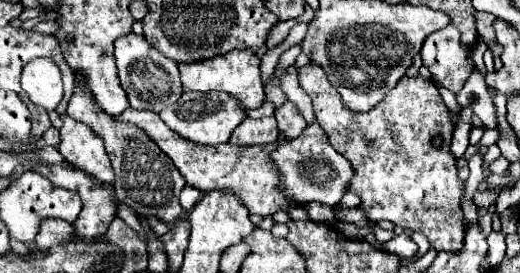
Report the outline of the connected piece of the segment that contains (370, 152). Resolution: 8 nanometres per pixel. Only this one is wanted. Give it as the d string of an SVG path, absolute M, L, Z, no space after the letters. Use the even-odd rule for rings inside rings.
M314 63L300 67L298 81L304 87L304 91L312 97L316 121L326 131L330 145L354 165L356 177L350 183L350 191L354 191L362 199L360 207L364 209L366 217L370 217L370 221L374 223L386 219L386 221L392 221L394 225L402 225L402 229L420 231L428 237L430 245L436 251L458 253L458 249L462 249L464 245L464 235L466 235L462 225L464 215L460 209L464 183L458 179L456 159L450 153L450 139L454 133L454 125L450 121L448 107L442 101L436 85L420 75L418 77L404 75L376 107L364 113L356 113L340 103L340 93L330 85L322 67ZM434 135L440 135L444 139L440 149L432 145Z

